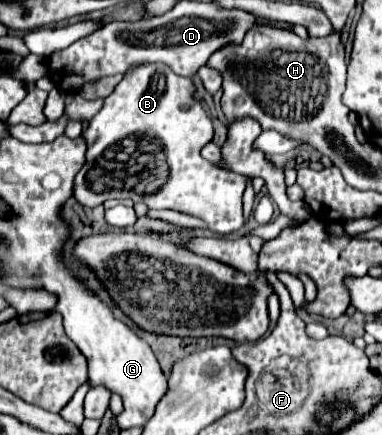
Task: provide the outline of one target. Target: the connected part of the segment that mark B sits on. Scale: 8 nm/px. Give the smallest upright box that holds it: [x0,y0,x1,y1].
[74,64,246,236]

